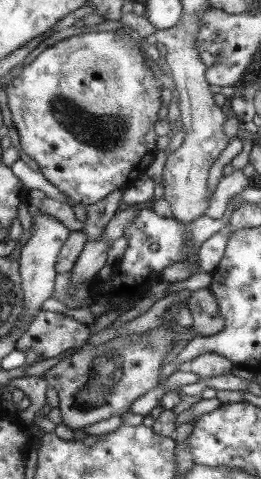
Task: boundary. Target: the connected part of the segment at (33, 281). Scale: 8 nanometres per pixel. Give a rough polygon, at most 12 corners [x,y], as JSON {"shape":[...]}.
{"shape":[[36,213],[19,256],[30,322],[53,296],[56,260],[71,233]]}

